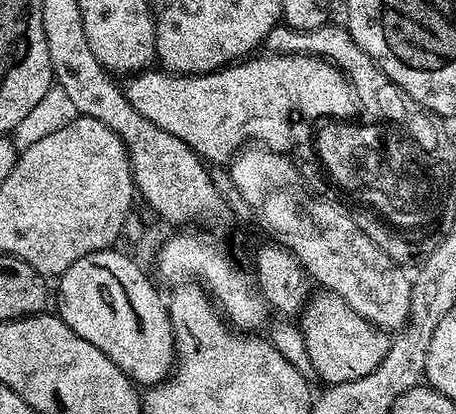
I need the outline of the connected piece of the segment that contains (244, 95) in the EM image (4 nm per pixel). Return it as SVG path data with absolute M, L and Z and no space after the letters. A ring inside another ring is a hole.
M266 52L264 54L265 57L257 57L261 55L253 55L248 59L242 59L232 65L226 65L223 69L217 69L213 73L194 73L192 75L178 75L176 73L170 73L168 71L162 71L157 67L150 67L140 73L134 73L132 76L128 78L129 82L124 82L123 90L125 92L125 98L129 100L131 103L131 107L135 107L135 111L139 111L143 115L143 119L151 119L151 123L155 123L155 127L163 127L163 131L171 131L171 135L175 135L175 139L183 139L183 143L187 143L187 147L191 147L194 151L196 151L197 156L204 159L206 162L212 163L212 161L222 161L222 163L228 163L233 160L234 157L237 156L238 153L241 152L242 148L248 146L250 143L256 143L258 146L267 148L267 149L277 149L280 146L286 145L287 135L290 134L290 124L288 123L289 118L291 118L291 111L301 111L303 115L314 115L314 114L323 114L329 113L331 115L335 115L339 119L349 119L352 118L353 112L358 112L359 102L357 99L356 93L353 91L353 84L351 84L346 78L344 73L341 72L340 69L336 69L335 66L331 64L330 61L325 61L321 57L310 57L308 53L270 53Z

